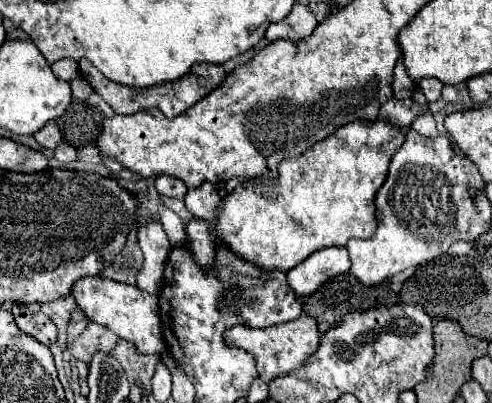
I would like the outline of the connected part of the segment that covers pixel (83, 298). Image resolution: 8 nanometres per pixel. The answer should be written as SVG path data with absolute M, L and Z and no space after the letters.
M101 276L79 280L71 294L75 296L75 302L89 320L109 328L119 338L135 344L139 354L159 354L167 350L159 318L159 298L155 294L147 294L135 286L127 286Z

